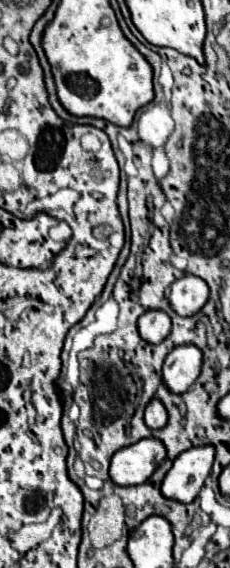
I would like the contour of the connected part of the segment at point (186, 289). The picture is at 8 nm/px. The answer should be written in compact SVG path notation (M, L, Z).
M188 274L170 286L168 302L176 314L192 316L206 304L208 294L210 294L210 290L208 290L206 282L202 278Z

